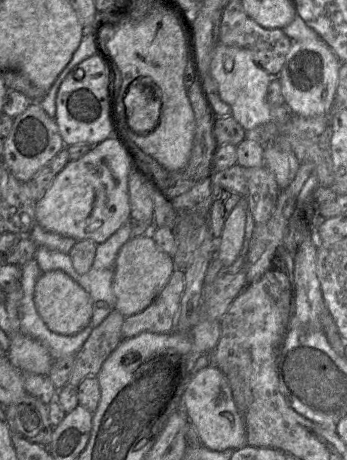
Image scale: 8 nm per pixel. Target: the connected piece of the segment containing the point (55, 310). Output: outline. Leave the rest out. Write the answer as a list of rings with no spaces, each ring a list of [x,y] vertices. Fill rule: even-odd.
[[[61,270],[43,272],[35,284],[36,310],[52,332],[74,335],[87,327],[92,318],[93,302],[89,293]]]

